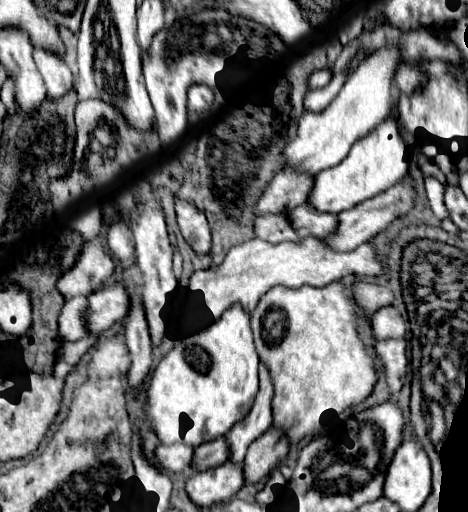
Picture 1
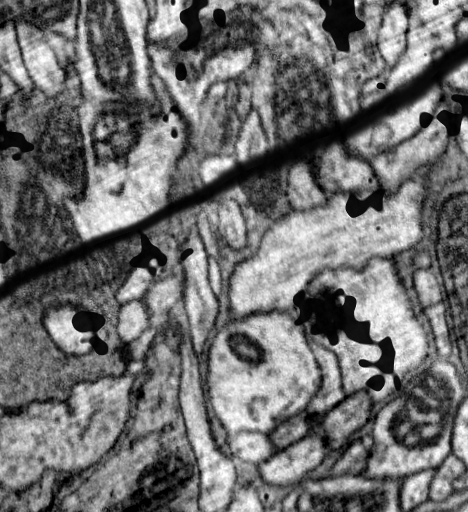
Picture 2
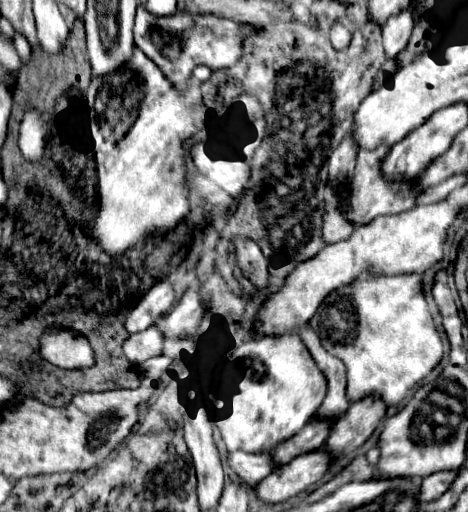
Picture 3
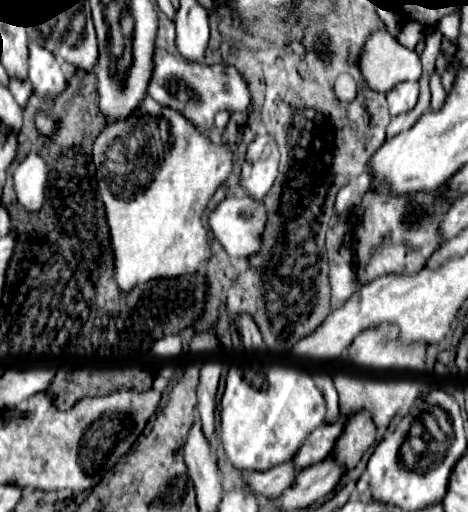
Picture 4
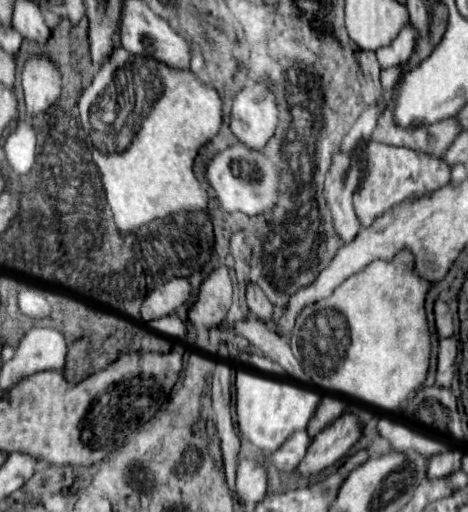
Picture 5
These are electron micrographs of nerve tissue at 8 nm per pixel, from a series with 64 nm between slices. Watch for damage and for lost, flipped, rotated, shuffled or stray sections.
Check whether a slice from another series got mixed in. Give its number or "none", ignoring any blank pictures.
none

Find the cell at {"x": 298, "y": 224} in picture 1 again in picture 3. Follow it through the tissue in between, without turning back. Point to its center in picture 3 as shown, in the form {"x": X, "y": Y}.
{"x": 369, "y": 197}

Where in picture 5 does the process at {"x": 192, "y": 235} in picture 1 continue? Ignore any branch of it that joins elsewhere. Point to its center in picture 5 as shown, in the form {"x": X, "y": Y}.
{"x": 258, "y": 302}

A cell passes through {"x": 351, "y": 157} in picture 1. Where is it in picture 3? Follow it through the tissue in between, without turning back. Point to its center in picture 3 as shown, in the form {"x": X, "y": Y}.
{"x": 407, "y": 157}

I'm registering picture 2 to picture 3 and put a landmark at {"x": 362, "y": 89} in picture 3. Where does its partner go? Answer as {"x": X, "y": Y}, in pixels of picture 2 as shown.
{"x": 363, "y": 98}

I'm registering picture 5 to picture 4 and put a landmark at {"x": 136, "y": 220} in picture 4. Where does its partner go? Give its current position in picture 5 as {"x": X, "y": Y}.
{"x": 123, "y": 175}

